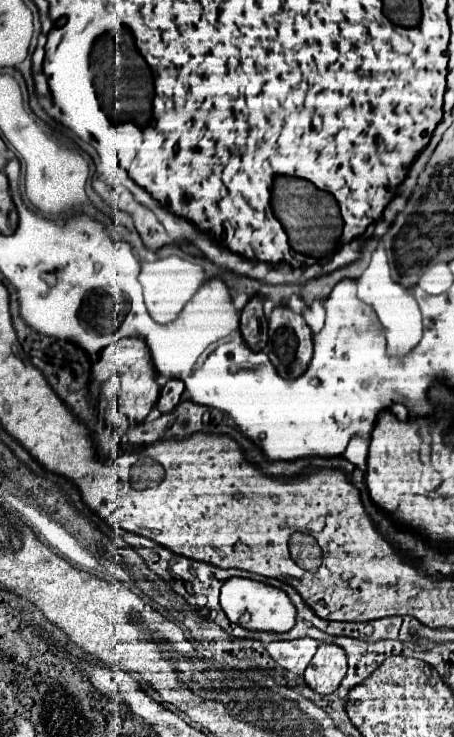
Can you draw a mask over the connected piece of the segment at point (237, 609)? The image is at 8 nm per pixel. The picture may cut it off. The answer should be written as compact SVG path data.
M230 577L224 581L220 589L220 607L224 609L226 617L232 623L238 623L246 629L258 629L258 631L274 631L284 633L294 627L296 621L296 607L292 605L288 593L284 589L266 585L262 581L244 579L244 577Z

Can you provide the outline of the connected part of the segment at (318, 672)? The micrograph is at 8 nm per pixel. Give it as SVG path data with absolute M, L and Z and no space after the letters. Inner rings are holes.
M320 643L312 663L306 667L304 681L318 693L334 693L346 675L346 655L334 643Z

